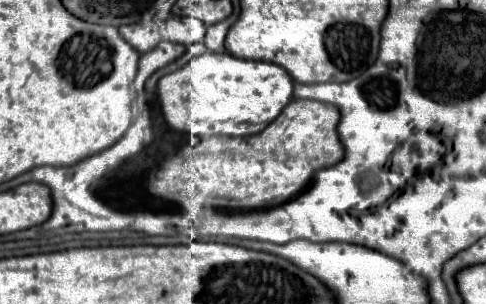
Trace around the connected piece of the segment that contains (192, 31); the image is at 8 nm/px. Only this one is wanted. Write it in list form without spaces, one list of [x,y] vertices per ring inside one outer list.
[[[171,17],[165,21],[163,39],[173,43],[199,43],[205,37],[205,25],[201,21],[195,21],[193,17]]]

